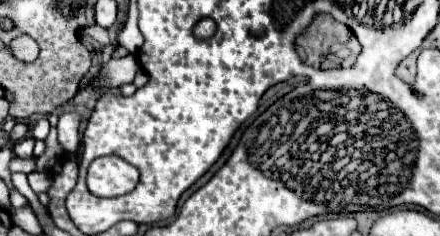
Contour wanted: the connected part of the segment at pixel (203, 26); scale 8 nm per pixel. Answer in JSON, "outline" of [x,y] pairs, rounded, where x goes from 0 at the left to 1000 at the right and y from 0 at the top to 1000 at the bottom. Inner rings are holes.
{"outline":[[[466,76],[443,106],[443,157],[448,165],[475,165],[491,131],[491,102],[482,81]]]}

